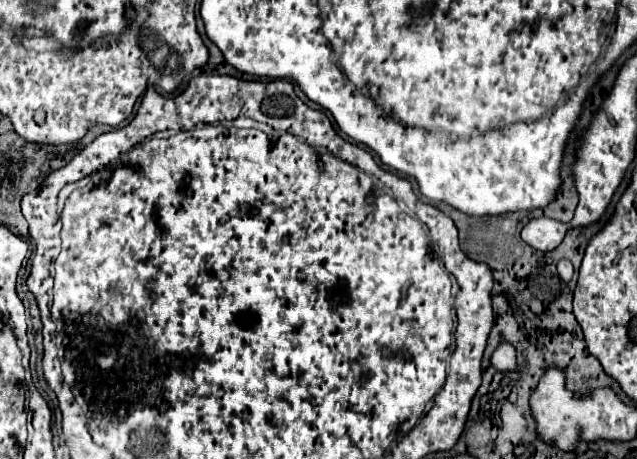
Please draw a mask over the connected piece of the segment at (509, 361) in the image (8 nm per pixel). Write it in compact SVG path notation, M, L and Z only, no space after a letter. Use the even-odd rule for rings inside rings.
M503 343L493 353L491 361L493 361L495 369L499 369L499 371L511 371L511 369L515 369L515 349L509 343Z

